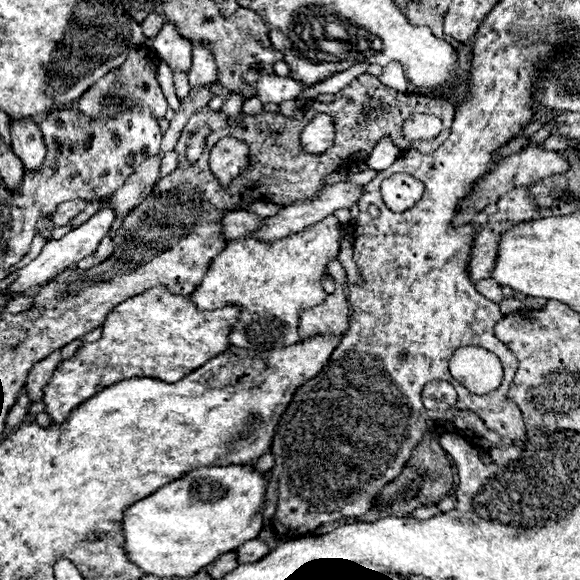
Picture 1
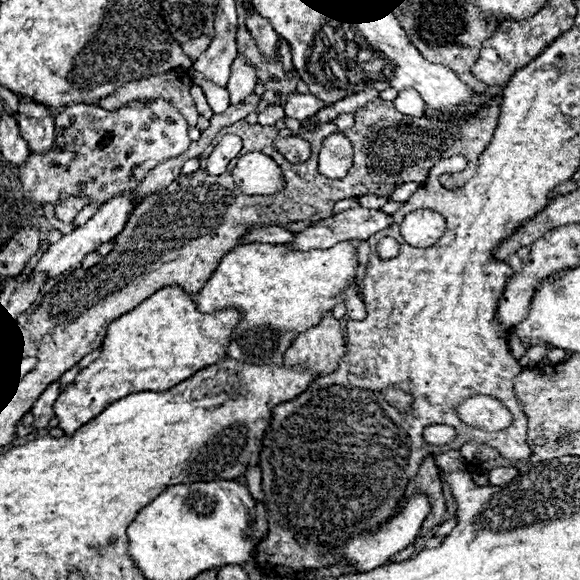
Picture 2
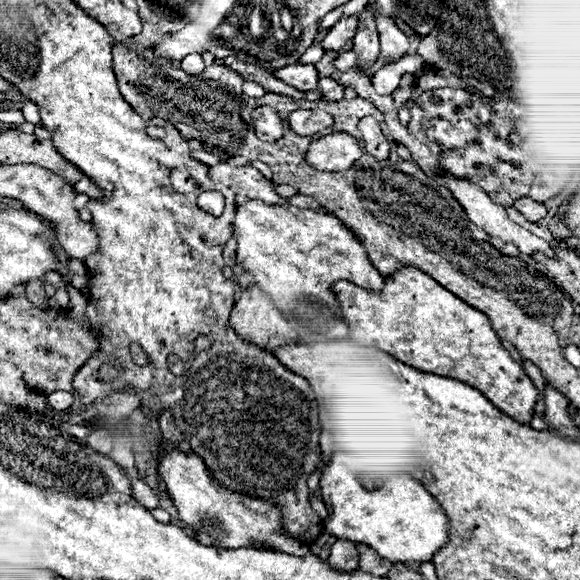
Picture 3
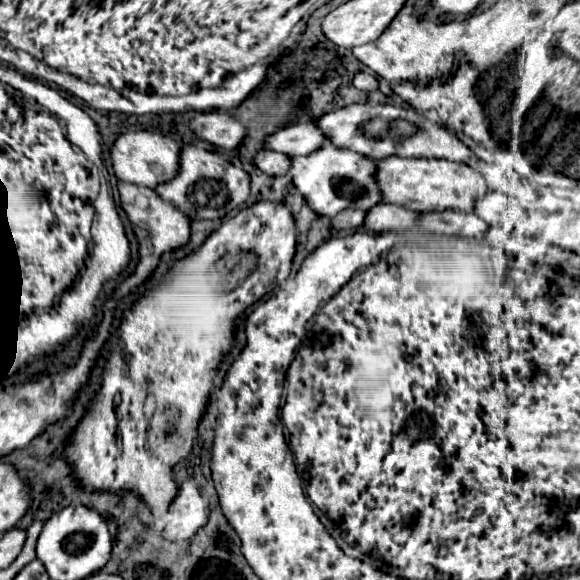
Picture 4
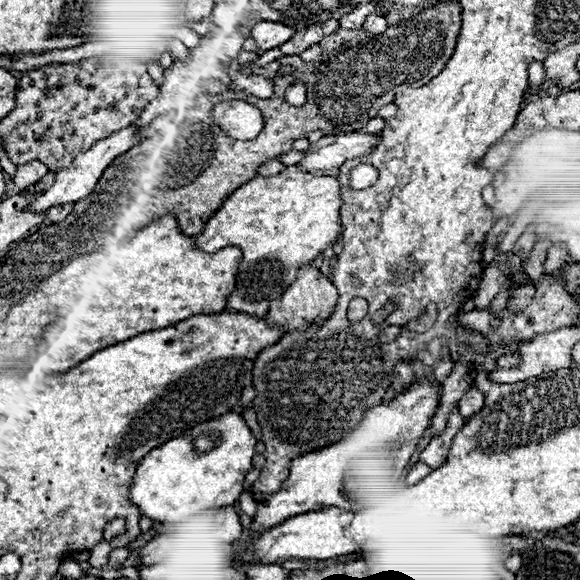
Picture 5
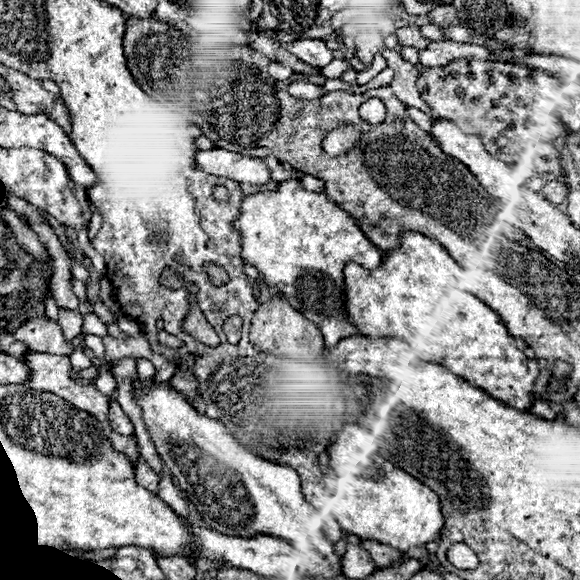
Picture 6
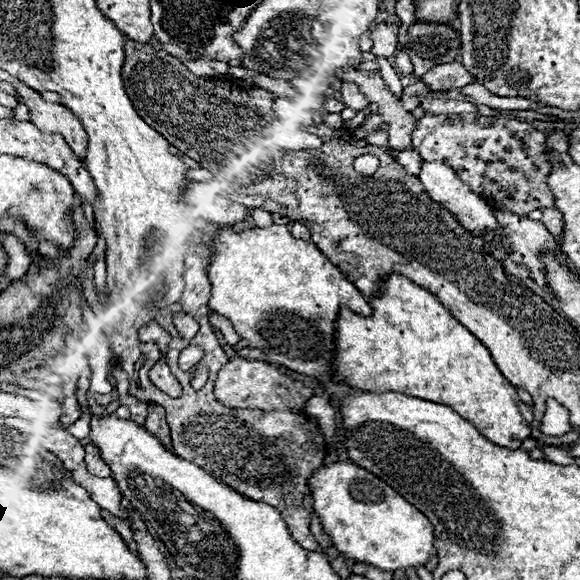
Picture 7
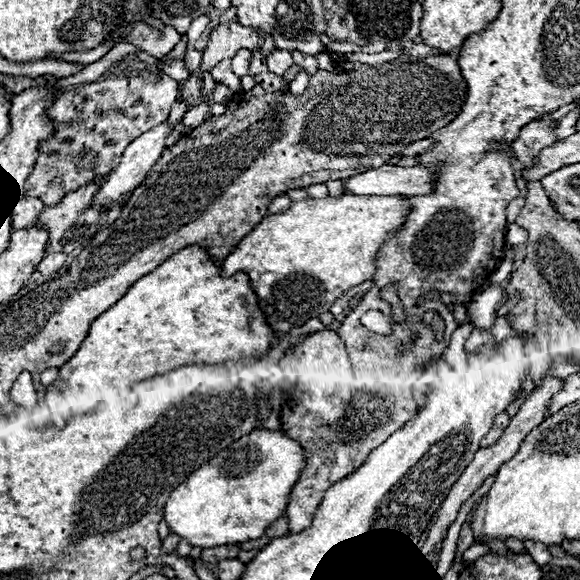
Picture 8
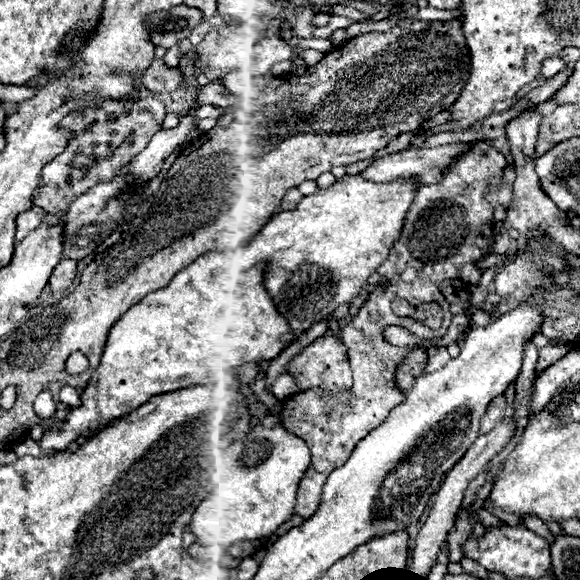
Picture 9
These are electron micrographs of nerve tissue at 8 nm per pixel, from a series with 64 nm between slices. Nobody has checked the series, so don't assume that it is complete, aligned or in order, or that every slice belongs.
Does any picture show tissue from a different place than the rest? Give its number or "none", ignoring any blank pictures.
4

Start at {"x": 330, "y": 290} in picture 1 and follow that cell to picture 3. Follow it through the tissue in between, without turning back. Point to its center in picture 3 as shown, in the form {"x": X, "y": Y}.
{"x": 252, "y": 318}

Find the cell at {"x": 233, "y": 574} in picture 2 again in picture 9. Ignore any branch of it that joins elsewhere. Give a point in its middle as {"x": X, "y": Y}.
{"x": 248, "y": 570}

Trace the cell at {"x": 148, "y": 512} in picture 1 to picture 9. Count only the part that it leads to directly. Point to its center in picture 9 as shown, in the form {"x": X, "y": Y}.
{"x": 253, "y": 492}

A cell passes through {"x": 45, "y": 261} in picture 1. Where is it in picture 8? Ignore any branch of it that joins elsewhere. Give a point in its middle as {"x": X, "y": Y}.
{"x": 139, "y": 157}

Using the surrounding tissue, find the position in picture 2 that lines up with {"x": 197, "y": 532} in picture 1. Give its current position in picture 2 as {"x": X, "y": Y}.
{"x": 183, "y": 545}

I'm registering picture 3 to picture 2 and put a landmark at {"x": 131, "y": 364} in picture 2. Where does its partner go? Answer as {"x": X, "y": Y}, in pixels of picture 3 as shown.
{"x": 459, "y": 348}

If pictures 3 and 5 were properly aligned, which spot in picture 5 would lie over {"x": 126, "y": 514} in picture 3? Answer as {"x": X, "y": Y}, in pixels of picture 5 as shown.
{"x": 450, "y": 473}

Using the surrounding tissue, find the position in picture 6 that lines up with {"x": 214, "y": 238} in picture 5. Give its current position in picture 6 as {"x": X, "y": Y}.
{"x": 373, "y": 258}

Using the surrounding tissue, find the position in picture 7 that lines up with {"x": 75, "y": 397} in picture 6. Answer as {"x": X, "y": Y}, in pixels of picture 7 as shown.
{"x": 53, "y": 443}

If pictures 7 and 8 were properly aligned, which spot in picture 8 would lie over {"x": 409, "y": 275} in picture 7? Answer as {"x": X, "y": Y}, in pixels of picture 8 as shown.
{"x": 167, "y": 253}

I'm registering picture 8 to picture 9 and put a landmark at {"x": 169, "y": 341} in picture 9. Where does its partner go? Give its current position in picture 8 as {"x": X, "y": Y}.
{"x": 156, "y": 328}

